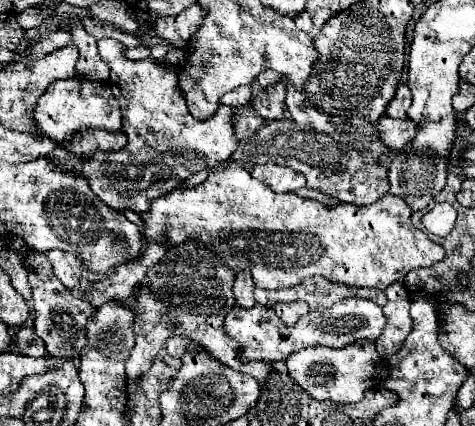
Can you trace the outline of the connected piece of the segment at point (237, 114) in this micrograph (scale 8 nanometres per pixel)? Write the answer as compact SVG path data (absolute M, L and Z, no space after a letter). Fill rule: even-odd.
M234 107L232 111L232 125L239 141L248 139L254 131L262 127L262 123L264 121L256 113L252 113L250 107Z

